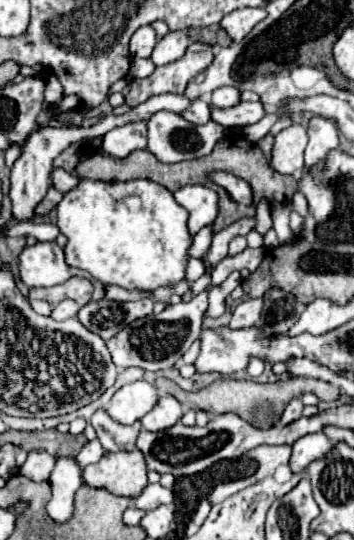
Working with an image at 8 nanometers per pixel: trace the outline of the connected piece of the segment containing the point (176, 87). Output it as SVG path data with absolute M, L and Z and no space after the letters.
M192 43L186 55L174 63L156 67L156 71L146 79L134 79L130 85L130 93L126 95L126 103L136 107L146 99L162 93L178 93L182 95L188 81L194 79L200 71L204 71L214 61L214 49L206 43Z

